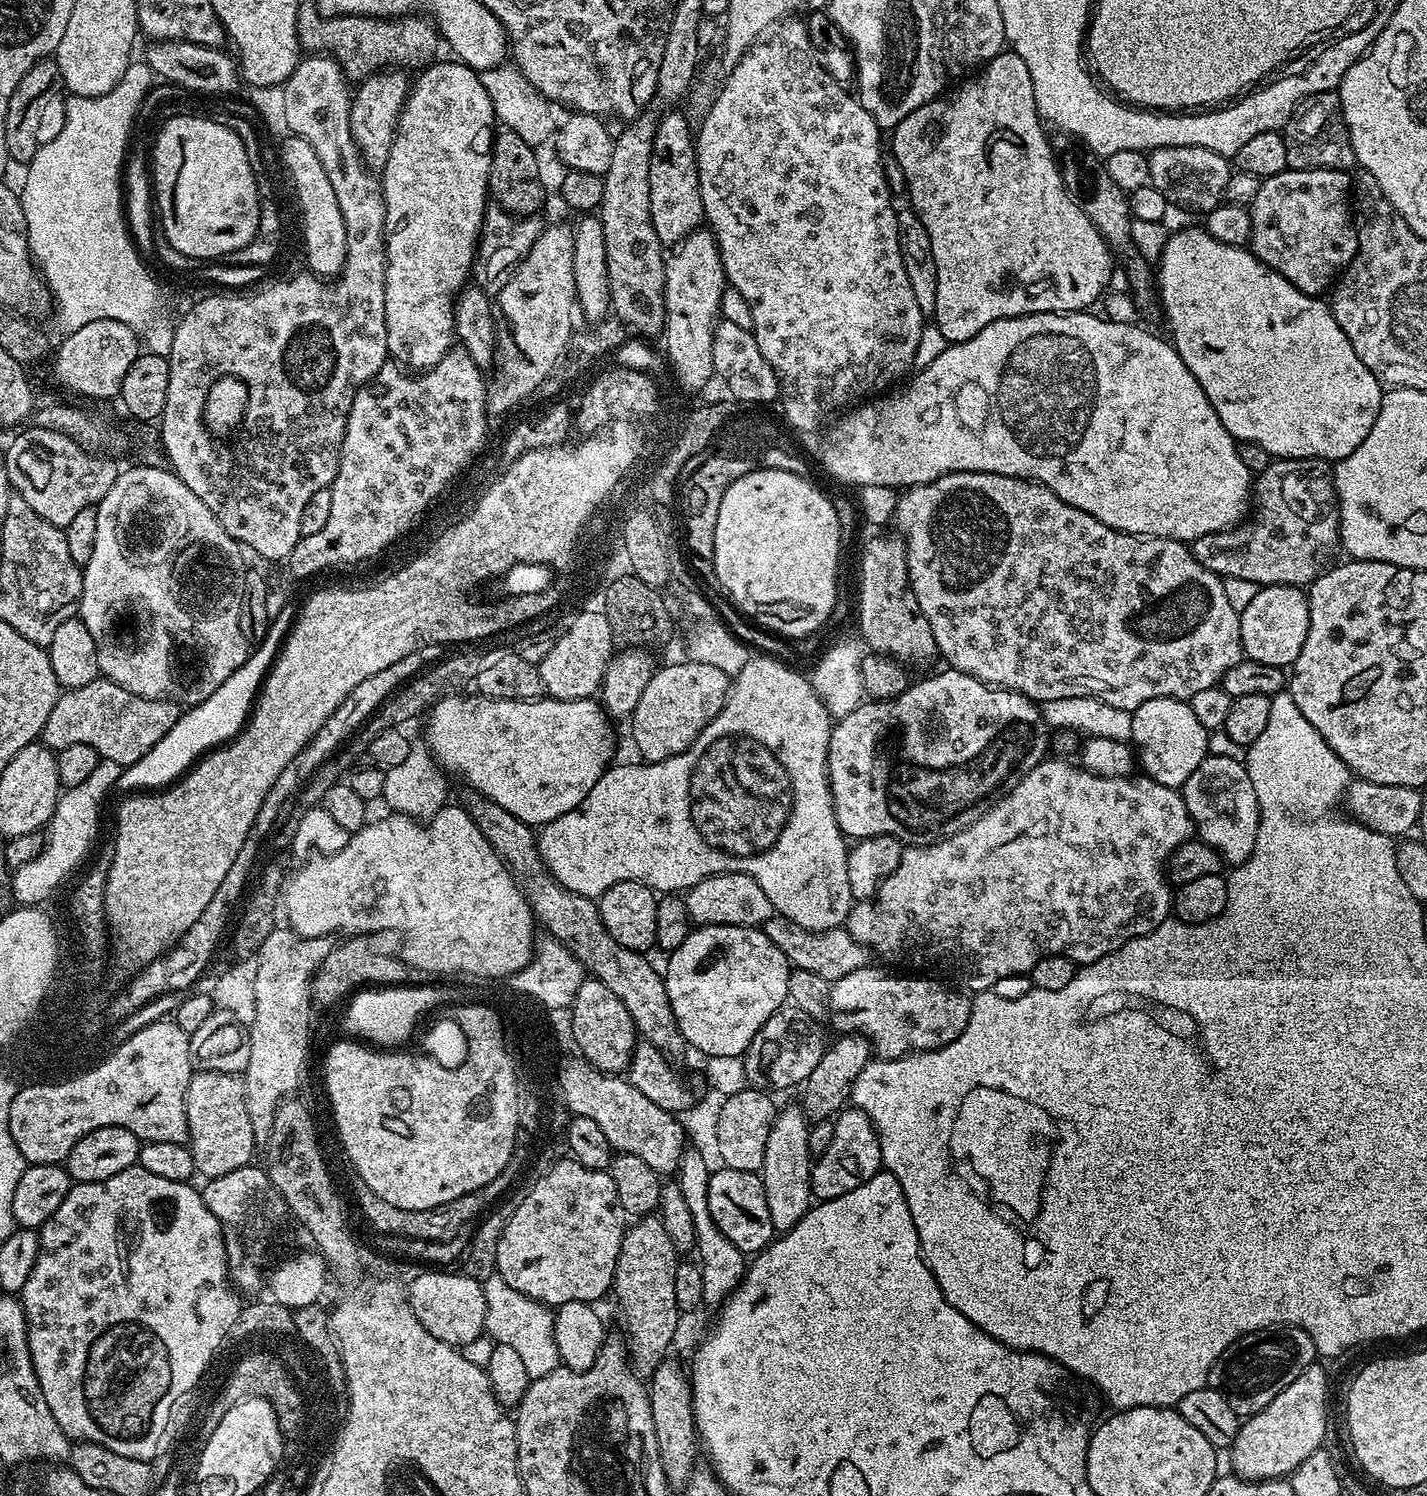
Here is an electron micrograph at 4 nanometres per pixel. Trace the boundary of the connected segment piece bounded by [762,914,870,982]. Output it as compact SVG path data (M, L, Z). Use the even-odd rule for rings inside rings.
M774 914L762 925L762 930L766 938L770 938L770 942L774 942L774 946L778 946L782 954L786 954L792 968L810 970L810 974L818 974L830 982L859 968L869 967L870 964L868 949L858 943L844 926L831 928L825 932L811 932L798 926L798 922L790 922L790 918Z

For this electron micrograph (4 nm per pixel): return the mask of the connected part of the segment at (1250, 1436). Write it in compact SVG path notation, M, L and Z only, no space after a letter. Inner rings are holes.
M1312 1363L1306 1371L1298 1374L1270 1406L1258 1414L1247 1417L1241 1423L1234 1438L1230 1455L1231 1471L1241 1480L1278 1480L1287 1477L1314 1450L1324 1443L1328 1432L1328 1376L1319 1368L1319 1363Z

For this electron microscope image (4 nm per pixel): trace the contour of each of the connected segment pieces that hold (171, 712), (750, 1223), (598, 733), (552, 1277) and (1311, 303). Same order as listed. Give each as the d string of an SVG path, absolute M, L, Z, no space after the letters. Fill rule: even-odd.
M107 678L86 682L86 686L61 691L42 733L45 748L59 750L81 744L94 746L101 758L121 766L138 762L159 739L170 731L182 713L175 699L151 700L134 694Z
M717 1167L708 1178L708 1209L714 1226L738 1246L745 1254L759 1254L774 1239L774 1229L770 1222L770 1206L766 1206L766 1190L763 1179L755 1172Z
M479 694L468 695L443 696L441 700L437 700L432 705L426 716L426 721L428 720L428 737L426 737L428 751L432 753L433 759L441 769L447 770L448 767L452 767L454 771L461 772L464 775L465 782L473 788L471 790L473 793L485 796L487 800L493 800L498 806L502 806L502 810L514 814L514 818L518 818L523 824L543 826L554 818L558 818L562 814L577 808L582 802L582 798L586 798L586 794L590 794L590 790L594 790L594 782L598 782L598 778L602 778L602 774L613 763L612 728L608 725L610 717L595 699L553 700L551 698L537 698L534 700L495 700L489 696Z
M564 1161L548 1170L548 1178L524 1199L523 1206L518 1206L516 1220L511 1220L507 1226L507 1236L503 1236L500 1244L501 1277L514 1290L541 1304L559 1306L579 1300L597 1302L607 1292L609 1295L613 1287L626 1227L626 1213L622 1202L618 1202L614 1178L611 1171Z
M1203 227L1184 228L1181 232L1174 232L1164 248L1163 254L1158 261L1158 300L1164 303L1164 316L1168 319L1168 328L1172 331L1171 343L1174 345L1182 362L1198 378L1198 386L1210 398L1210 406L1218 414L1222 426L1238 442L1258 442L1262 450L1266 450L1273 458L1281 460L1327 460L1335 462L1354 454L1358 446L1370 434L1370 426L1374 426L1374 418L1378 418L1380 409L1380 397L1382 385L1376 375L1370 371L1354 354L1354 346L1350 346L1350 338L1342 330L1342 326L1334 318L1331 307L1323 304L1323 299L1308 296L1302 290L1298 290L1282 274L1278 274L1272 268L1268 268L1255 254L1244 246L1226 246L1218 242Z

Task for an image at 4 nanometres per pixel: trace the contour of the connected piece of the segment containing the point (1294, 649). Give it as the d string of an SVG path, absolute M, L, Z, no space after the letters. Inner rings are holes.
M1265 584L1254 594L1250 606L1240 611L1240 629L1247 659L1287 669L1302 654L1302 642L1310 630L1308 597L1295 584Z

